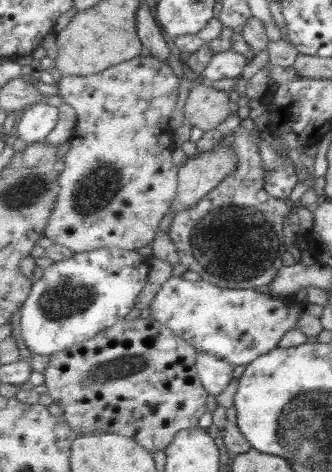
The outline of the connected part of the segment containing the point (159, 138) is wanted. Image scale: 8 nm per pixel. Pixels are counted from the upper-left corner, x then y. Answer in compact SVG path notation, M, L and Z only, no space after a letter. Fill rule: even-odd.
M146 53L132 59L130 62L120 63L119 65L110 67L109 70L96 73L95 75L62 75L57 84L60 96L62 96L65 103L69 103L75 107L80 120L78 126L75 128L74 136L70 139L70 150L65 155L64 168L60 177L62 190L59 194L54 214L51 216L46 236L52 239L55 244L61 243L79 253L95 251L103 247L121 247L135 251L141 249L141 247L153 246L154 241L160 234L159 227L161 227L163 219L169 215L169 211L172 211L180 188L179 174L181 169L173 161L173 151L175 151L177 143L173 140L173 137L169 137L165 133L171 127L171 117L173 117L173 111L177 109L177 103L179 103L179 89L181 89L179 77L175 75L175 71L173 71L171 65L163 61L163 58L159 59Z

